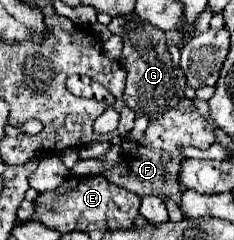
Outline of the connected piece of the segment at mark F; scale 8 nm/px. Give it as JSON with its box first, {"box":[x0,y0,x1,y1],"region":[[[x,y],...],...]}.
{"box":[103,99,215,205],"region":[[[183,99],[175,109],[165,111],[159,119],[151,119],[137,147],[131,153],[129,151],[123,153],[123,163],[111,171],[103,171],[103,177],[119,187],[125,187],[127,191],[137,193],[139,197],[157,195],[157,197],[163,197],[163,201],[173,199],[179,205],[179,199],[187,189],[179,183],[179,169],[185,159],[181,149],[183,147],[209,149],[215,141],[213,131],[215,131],[213,123],[195,109],[193,101]]]}

